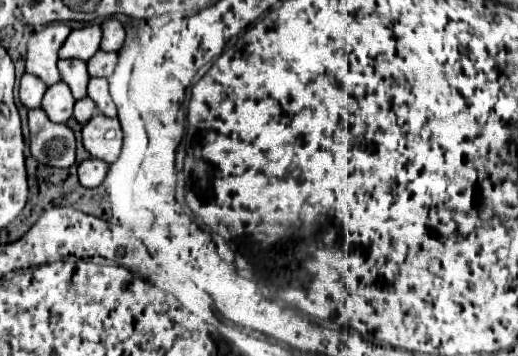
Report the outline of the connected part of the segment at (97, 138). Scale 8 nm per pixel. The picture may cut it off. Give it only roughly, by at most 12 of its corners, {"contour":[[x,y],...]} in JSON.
{"contour":[[95,115],[83,127],[83,145],[105,163],[121,153],[119,119]]}

